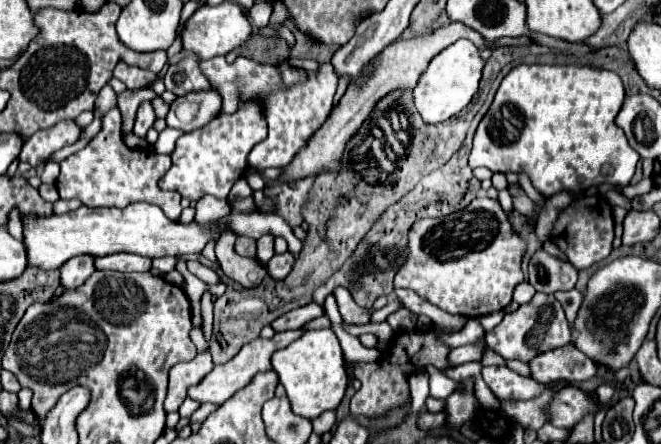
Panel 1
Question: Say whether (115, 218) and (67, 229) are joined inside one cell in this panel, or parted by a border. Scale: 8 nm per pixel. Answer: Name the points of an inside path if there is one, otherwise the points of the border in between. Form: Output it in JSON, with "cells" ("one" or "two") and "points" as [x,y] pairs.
{"cells":"one","points":[[90,219]]}

